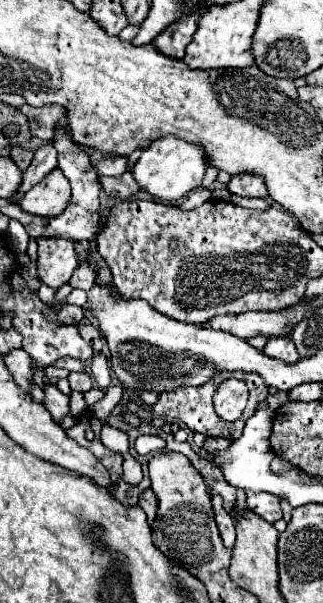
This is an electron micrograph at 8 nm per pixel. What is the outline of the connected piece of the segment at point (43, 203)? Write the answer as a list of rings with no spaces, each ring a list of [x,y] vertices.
[[[53,169],[41,183],[37,183],[31,191],[27,191],[21,199],[21,207],[25,213],[39,217],[57,217],[67,207],[71,197],[71,185],[61,169]]]

